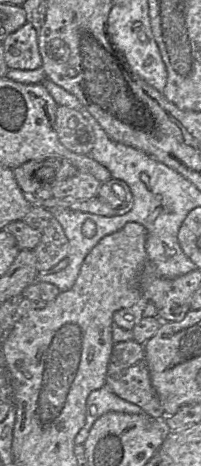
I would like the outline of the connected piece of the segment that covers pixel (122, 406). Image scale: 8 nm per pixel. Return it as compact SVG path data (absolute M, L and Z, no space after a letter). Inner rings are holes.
M105 385L89 394L86 401L85 423L76 435L74 444L84 444L95 421L103 414L112 411L127 414L147 415L142 408L120 398Z

